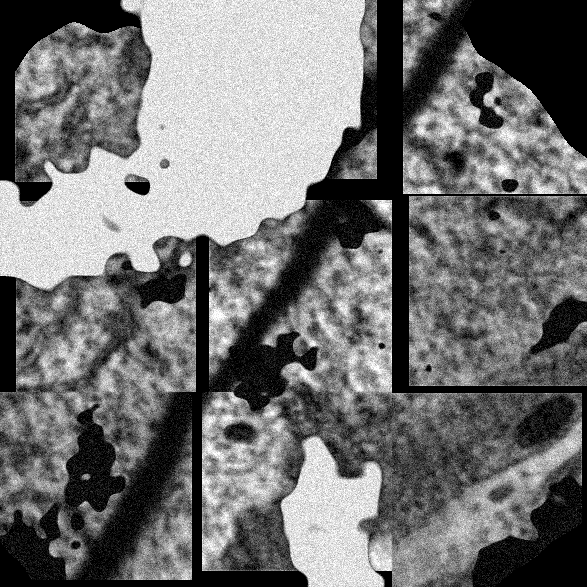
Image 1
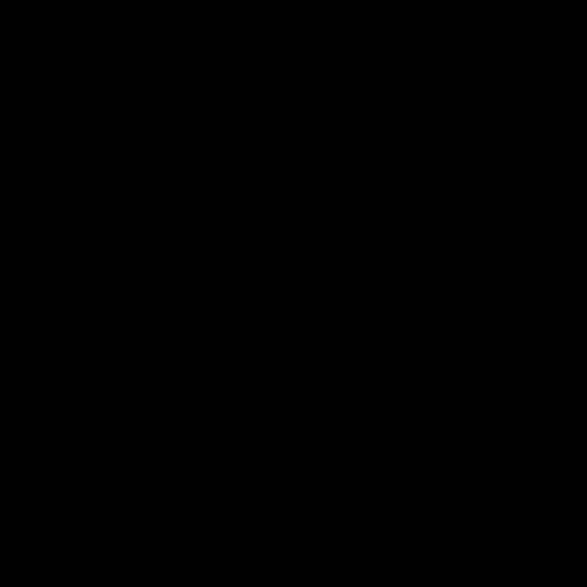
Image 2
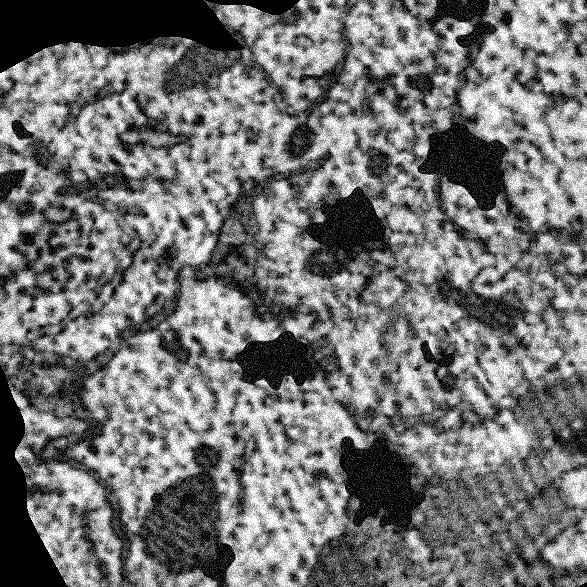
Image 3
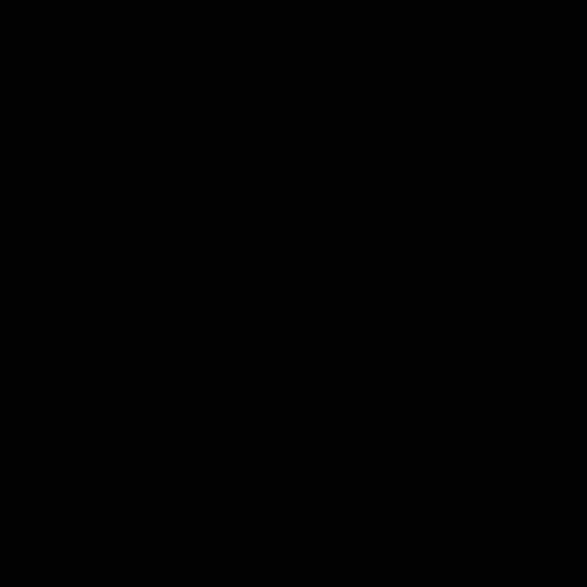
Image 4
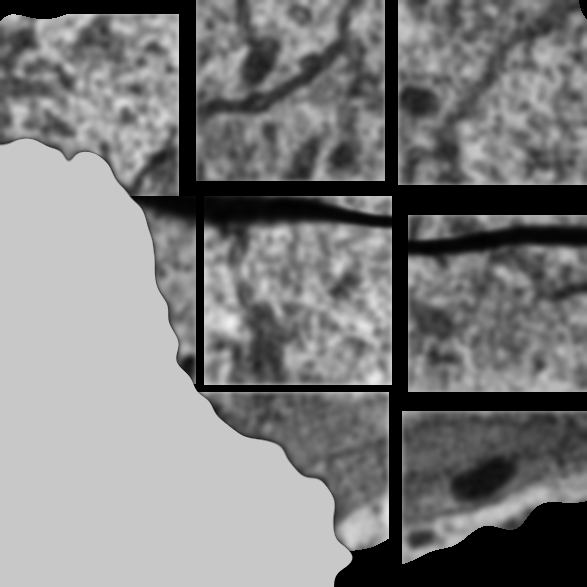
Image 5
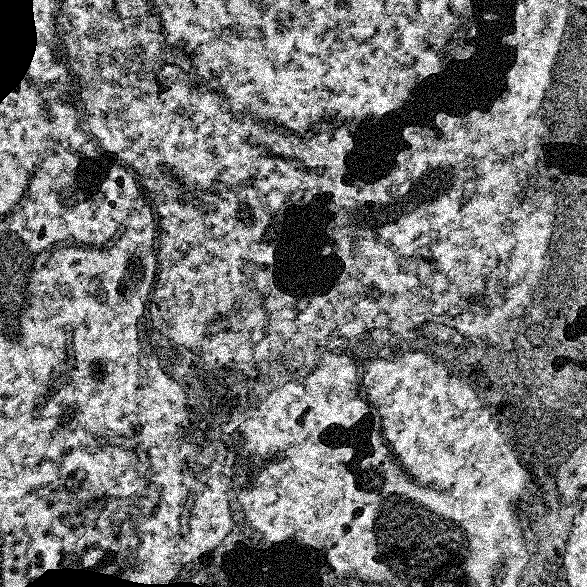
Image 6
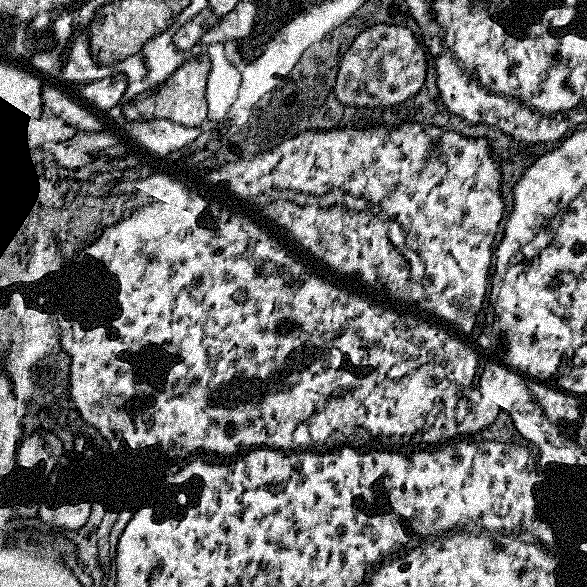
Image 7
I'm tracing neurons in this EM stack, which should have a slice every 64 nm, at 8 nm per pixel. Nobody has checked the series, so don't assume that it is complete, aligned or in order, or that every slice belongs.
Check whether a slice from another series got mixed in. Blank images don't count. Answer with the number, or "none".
7

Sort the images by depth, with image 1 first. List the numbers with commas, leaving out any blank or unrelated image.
1, 5, 3, 6

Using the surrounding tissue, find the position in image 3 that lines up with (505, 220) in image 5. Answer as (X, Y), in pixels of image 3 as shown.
(523, 142)

